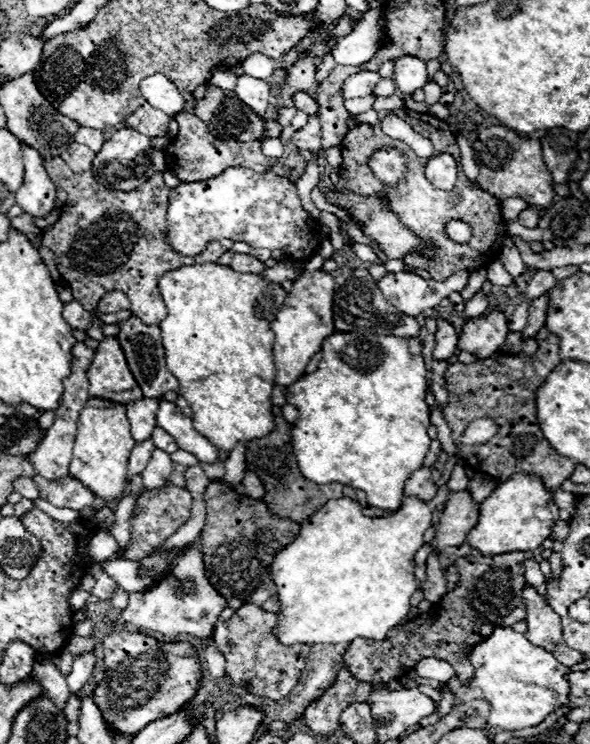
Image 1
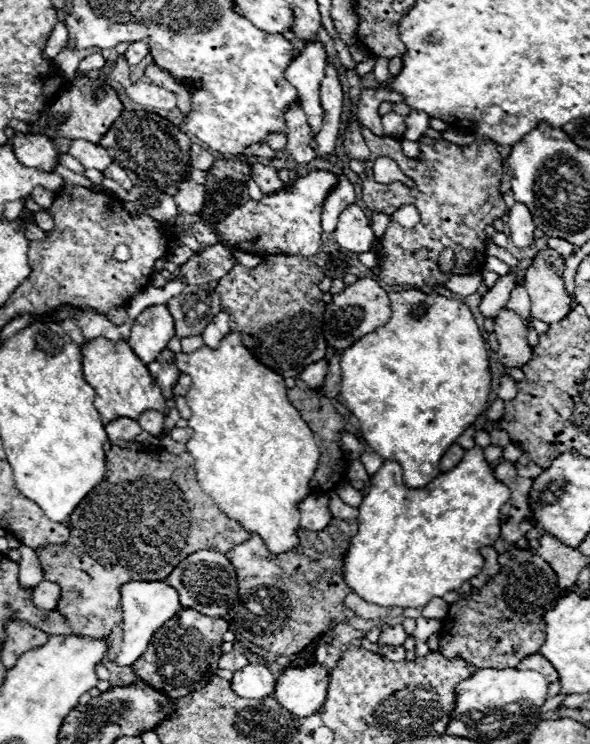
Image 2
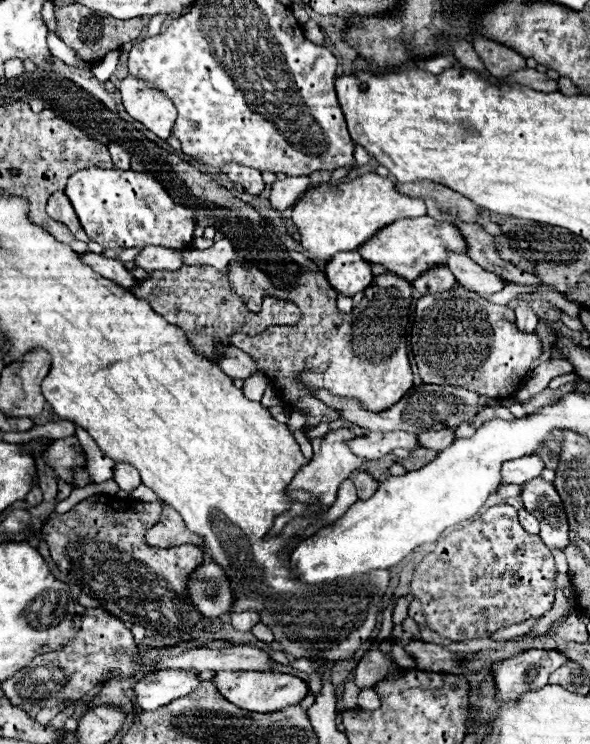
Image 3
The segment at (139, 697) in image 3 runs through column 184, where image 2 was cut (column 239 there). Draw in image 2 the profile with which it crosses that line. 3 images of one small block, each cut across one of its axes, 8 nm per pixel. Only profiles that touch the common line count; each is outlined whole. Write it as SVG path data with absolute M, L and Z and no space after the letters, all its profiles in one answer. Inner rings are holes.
M248 664L242 670L234 672L232 678L232 690L238 696L254 698L254 700L272 696L274 686L276 686L274 674L262 664Z

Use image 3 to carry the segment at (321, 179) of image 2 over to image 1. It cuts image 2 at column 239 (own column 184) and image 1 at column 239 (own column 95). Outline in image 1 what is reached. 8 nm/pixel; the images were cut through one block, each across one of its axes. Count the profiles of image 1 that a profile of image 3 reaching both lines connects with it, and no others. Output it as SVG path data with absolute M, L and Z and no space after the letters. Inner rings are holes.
M228 168L216 178L202 182L180 182L170 190L168 206L170 232L168 238L184 256L194 256L214 238L230 238L248 242L254 248L284 248L294 260L310 258L320 242L322 232L316 220L306 218L296 186L274 172L256 174L250 168Z

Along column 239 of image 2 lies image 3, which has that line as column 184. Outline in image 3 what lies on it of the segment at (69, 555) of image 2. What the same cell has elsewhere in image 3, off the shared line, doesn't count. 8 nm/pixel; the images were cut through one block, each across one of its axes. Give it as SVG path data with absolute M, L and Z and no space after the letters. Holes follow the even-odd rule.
M162 502L162 516L160 522L156 526L152 526L146 536L144 542L148 546L156 546L156 548L172 548L172 546L182 546L182 544L194 544L198 546L204 554L208 552L204 548L204 540L202 536L190 532L184 524L184 520L180 518L180 514L170 508L166 502Z

